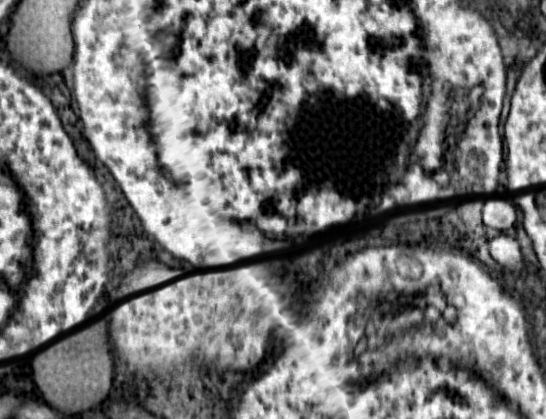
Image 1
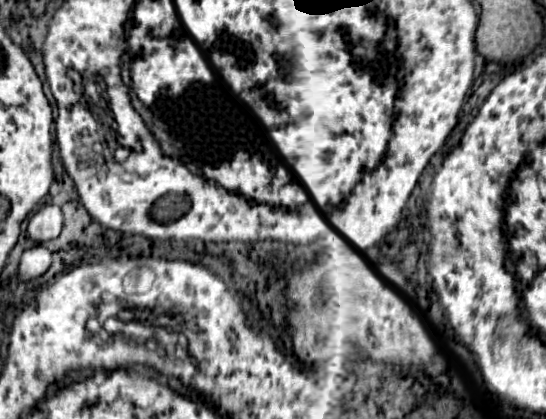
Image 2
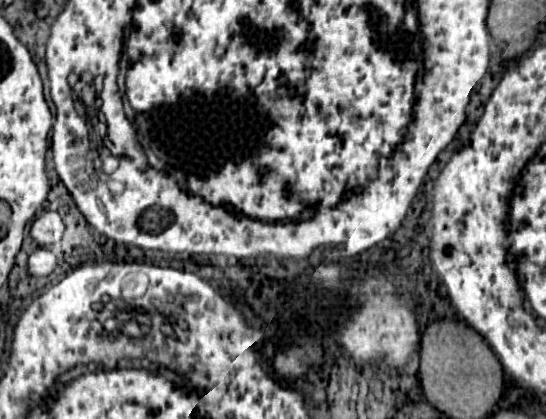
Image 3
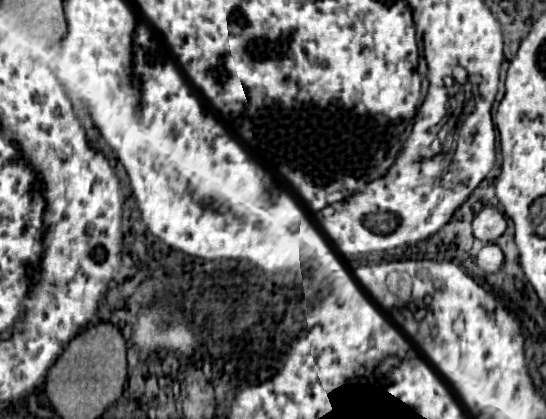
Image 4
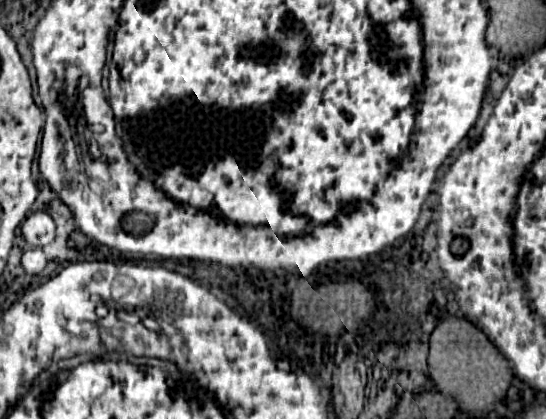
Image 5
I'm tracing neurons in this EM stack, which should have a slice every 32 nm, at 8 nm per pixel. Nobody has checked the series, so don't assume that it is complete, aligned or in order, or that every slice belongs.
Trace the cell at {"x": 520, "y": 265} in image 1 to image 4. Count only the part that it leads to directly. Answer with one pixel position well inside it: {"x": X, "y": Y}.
{"x": 491, "y": 259}

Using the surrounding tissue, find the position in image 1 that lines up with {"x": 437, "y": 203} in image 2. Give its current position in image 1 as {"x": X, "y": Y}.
{"x": 102, "y": 212}

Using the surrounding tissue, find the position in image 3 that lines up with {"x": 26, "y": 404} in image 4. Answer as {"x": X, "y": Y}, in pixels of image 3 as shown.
{"x": 521, "y": 396}

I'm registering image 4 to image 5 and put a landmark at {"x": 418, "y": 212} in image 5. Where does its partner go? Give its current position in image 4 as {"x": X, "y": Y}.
{"x": 143, "y": 216}

